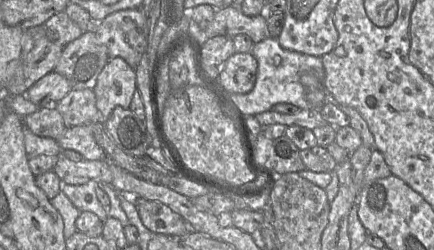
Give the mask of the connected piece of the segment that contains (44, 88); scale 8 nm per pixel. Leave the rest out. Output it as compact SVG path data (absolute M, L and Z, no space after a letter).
M52 71L34 83L25 93L27 99L32 103L44 107L46 102L59 102L71 90L72 86L69 81Z

